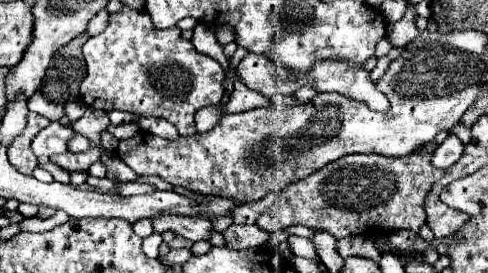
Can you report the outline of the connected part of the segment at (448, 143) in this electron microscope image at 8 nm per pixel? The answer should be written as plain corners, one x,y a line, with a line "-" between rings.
448,134
448,138
434,150
434,156
430,162
436,168
448,168
450,164
454,164
458,160
458,156
462,156
462,148
464,148
464,144
458,140
458,136

